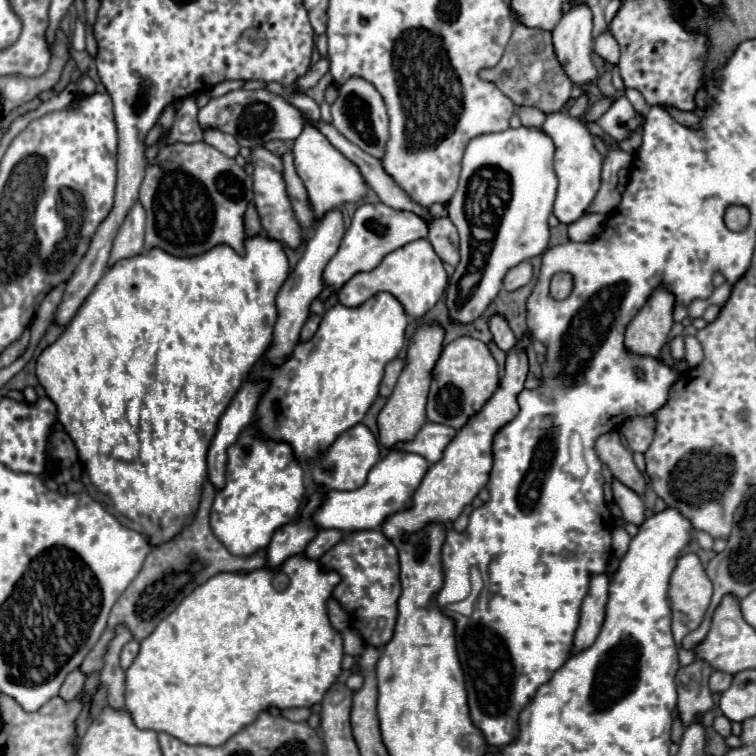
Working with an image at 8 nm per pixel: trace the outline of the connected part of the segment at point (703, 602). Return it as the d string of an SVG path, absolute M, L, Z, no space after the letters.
M682 554L678 560L676 570L670 576L670 590L668 590L670 606L672 606L672 634L674 640L680 644L688 632L696 630L702 624L702 618L710 606L712 598L712 582L708 580L700 560L696 554Z

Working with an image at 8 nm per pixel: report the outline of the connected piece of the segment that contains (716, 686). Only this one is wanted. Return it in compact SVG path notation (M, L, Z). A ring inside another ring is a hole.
M714 670L712 676L710 676L710 690L712 692L724 692L732 682L732 676L726 674L726 672L720 672L720 670Z

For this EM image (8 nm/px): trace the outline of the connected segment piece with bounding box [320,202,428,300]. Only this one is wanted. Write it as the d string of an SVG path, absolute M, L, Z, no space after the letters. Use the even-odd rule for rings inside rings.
M380 202L358 206L336 256L328 262L328 266L324 270L324 290L320 294L320 300L328 298L330 290L340 290L342 284L348 282L354 274L376 268L388 252L398 250L398 248L406 246L408 242L414 242L414 240L420 240L426 236L428 236L426 222L412 212L394 210L394 208L388 208L386 204L380 204Z

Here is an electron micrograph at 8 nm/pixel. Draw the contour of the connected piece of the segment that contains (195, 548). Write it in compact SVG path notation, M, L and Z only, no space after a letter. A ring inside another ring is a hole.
M206 482L204 490L202 490L200 508L198 508L192 524L186 526L172 542L166 542L148 554L138 576L132 580L132 584L124 590L124 594L114 604L110 618L108 618L108 626L106 626L104 634L100 636L98 644L84 658L80 670L86 676L90 676L94 672L102 672L108 644L116 636L116 628L120 624L124 624L134 634L134 638L140 642L156 628L156 624L160 620L164 620L168 614L174 612L174 608L184 600L186 594L192 594L194 588L208 582L212 576L216 576L220 572L252 572L256 568L266 566L266 550L254 552L252 556L234 556L220 544L220 540L216 540L216 536L210 530L210 508L212 508L214 494L216 492L214 492L212 484Z

